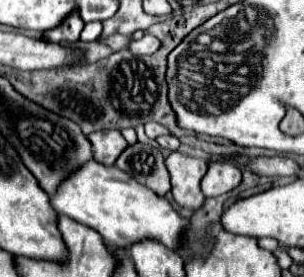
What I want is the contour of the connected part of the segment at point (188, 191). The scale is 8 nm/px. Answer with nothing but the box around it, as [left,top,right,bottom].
[165,152,207,210]

